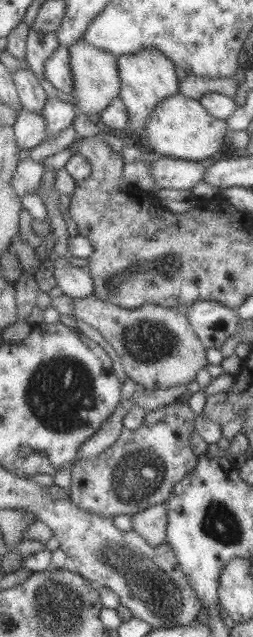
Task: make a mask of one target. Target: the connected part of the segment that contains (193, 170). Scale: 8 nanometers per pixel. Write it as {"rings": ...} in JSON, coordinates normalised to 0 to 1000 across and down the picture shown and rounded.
{"rings":[[[632,243],[621,253],[597,256],[597,276],[613,290],[640,297],[755,297],[775,287],[802,284],[802,275],[818,267],[826,253],[743,253]]]}

